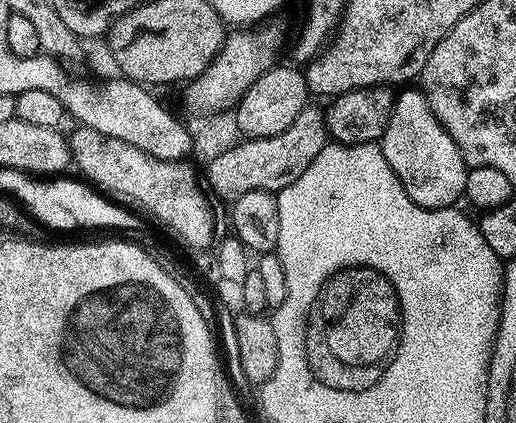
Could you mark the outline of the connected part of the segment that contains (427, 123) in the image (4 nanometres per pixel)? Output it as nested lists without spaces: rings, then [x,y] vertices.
[[[409,86],[396,93],[393,113],[379,147],[383,150],[383,158],[387,158],[387,166],[395,170],[407,194],[419,206],[451,208],[458,203],[457,199],[460,201],[464,197],[467,182],[465,159],[451,134],[447,134],[439,118],[435,118],[425,93],[416,87]]]

